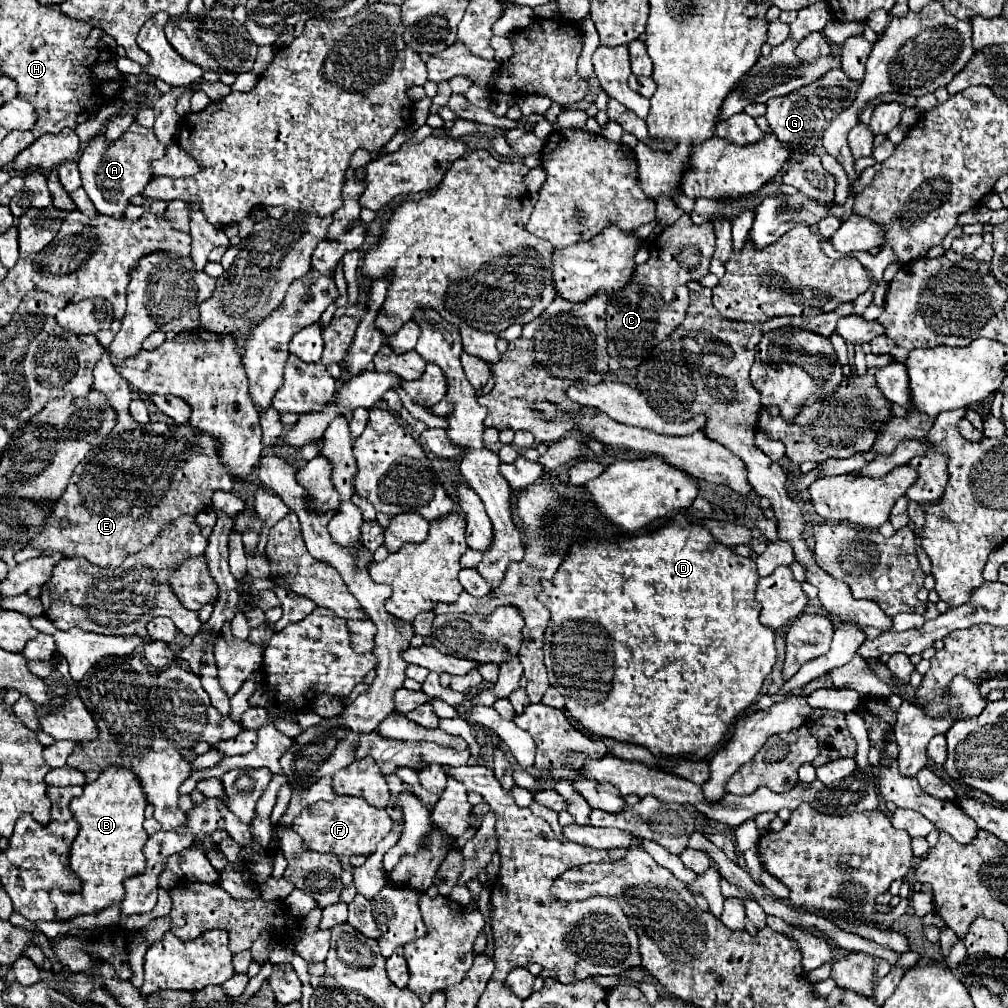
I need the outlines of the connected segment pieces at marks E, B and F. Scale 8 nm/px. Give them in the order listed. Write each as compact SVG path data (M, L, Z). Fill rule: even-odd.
M107 352L103 354L103 360L99 360L99 364L95 366L93 376L95 376L93 390L97 390L97 392L101 392L101 394L107 396L111 408L113 408L115 414L117 414L117 424L115 424L115 428L105 436L103 444L91 448L91 452L85 456L85 460L75 468L71 480L69 480L67 490L65 490L63 496L57 500L57 504L55 504L55 508L53 508L53 514L47 518L45 528L31 540L31 546L43 550L43 556L51 556L51 554L59 552L59 554L63 554L65 558L67 558L67 556L69 556L69 558L71 558L71 556L83 556L83 558L87 558L91 564L95 564L95 566L99 566L99 568L115 568L115 566L119 566L129 554L135 554L135 552L139 552L141 548L151 546L151 542L153 542L173 520L177 520L177 518L181 518L181 516L197 516L201 510L207 510L207 508L211 506L211 496L213 496L213 492L215 492L215 490L223 490L223 492L233 490L235 482L231 480L231 476L227 476L227 472L223 472L223 466L219 464L219 456L215 456L215 444L211 444L211 438L209 438L209 436L199 436L199 432L195 432L195 428L191 428L189 422L187 422L187 424L181 424L181 426L179 426L179 424L169 426L169 424L165 424L165 422L139 424L139 422L135 422L135 420L131 418L131 414L129 414L131 388L129 388L127 380L123 380L123 376L115 370L115 366L111 364L111 360L107 360Z
M107 768L93 784L85 784L83 794L71 800L71 814L79 822L79 834L71 846L69 870L81 880L81 892L65 892L53 888L51 902L55 904L55 920L71 920L83 914L97 914L113 904L121 904L125 896L123 882L145 872L143 844L149 834L143 828L143 810L147 800L139 780L131 770Z
M337 796L331 802L315 802L307 806L293 822L293 830L305 840L309 850L335 856L373 854L379 840L383 840L393 828L393 822L385 808L375 808L363 798Z

